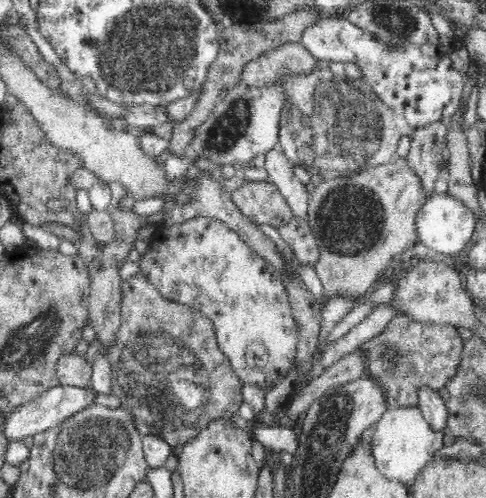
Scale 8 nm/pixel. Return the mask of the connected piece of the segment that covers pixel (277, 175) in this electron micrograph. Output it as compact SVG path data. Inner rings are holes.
M278 147L265 154L264 167L268 172L270 182L276 184L289 204L293 216L307 218L311 194L306 191L306 185L294 176L291 164L287 155Z

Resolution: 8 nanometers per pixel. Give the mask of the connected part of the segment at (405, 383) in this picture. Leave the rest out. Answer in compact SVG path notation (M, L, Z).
M402 316L395 317L398 322L387 324L386 332L371 337L360 348L368 349L368 368L366 373L380 377L384 381L388 406L412 405L418 403L416 390L420 386L431 386L438 391L446 385L450 377L456 373L457 362L455 353L462 348L463 338L451 325L438 323L418 323Z

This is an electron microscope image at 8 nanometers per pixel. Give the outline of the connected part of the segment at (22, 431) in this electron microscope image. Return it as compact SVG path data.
M60 383L50 386L39 393L39 396L26 403L8 411L8 418L4 421L4 434L11 441L20 441L25 436L34 436L36 433L44 432L47 428L59 425L60 422L88 406L94 404L94 395L98 394L89 386L64 386Z

